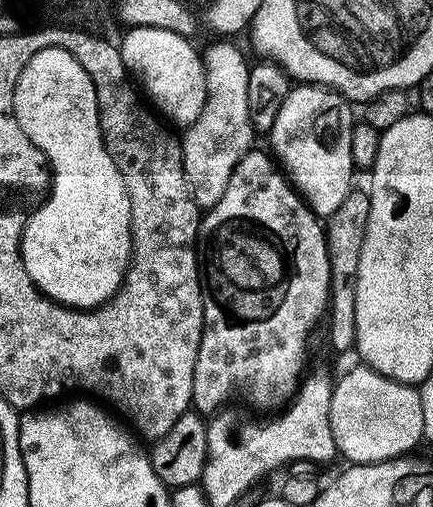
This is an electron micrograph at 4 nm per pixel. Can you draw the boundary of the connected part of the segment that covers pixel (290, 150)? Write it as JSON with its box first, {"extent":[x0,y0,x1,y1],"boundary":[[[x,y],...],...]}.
{"extent":[270,83,358,219],"boundary":[[[300,83],[293,88],[282,111],[278,111],[278,123],[274,123],[270,134],[275,160],[283,166],[293,188],[321,219],[332,217],[354,189],[352,131],[358,121],[352,118],[352,109],[341,93],[322,85]]]}

